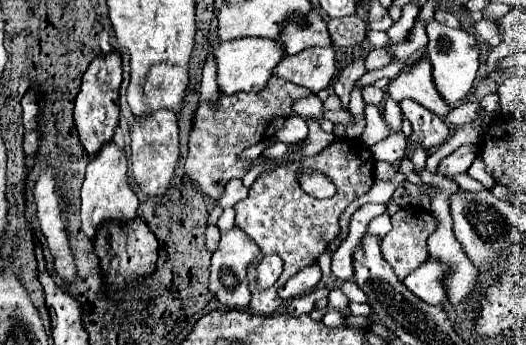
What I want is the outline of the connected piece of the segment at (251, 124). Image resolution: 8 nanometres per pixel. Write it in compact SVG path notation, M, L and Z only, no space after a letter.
M272 77L268 87L260 93L238 93L238 95L222 95L214 103L200 103L194 129L190 133L190 153L186 159L186 175L190 181L200 185L202 193L219 199L223 193L223 185L228 179L243 178L250 167L250 159L242 159L240 153L252 147L252 141L262 141L268 135L268 129L282 129L284 121L294 115L292 105L302 99L314 95L306 87L298 87L280 77Z

